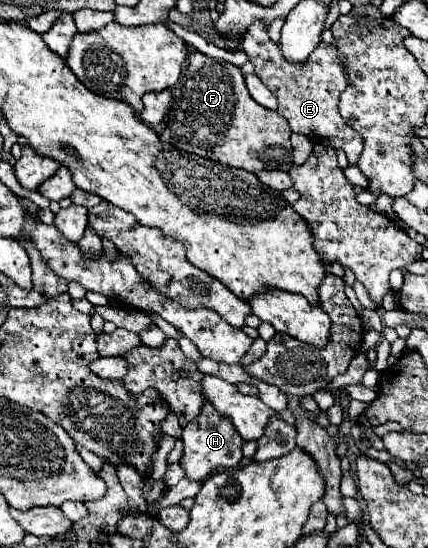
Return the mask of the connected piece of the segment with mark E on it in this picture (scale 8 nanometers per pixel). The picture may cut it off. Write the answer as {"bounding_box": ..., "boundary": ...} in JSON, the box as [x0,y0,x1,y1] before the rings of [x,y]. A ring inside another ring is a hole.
{"bounding_box":[241,25,363,165],"boundary":[[[251,25],[247,35],[243,35],[241,49],[255,65],[255,75],[271,89],[271,93],[279,101],[279,113],[289,121],[293,133],[303,133],[315,143],[343,149],[349,163],[357,165],[359,153],[363,149],[363,139],[343,121],[337,111],[339,95],[345,91],[347,83],[343,77],[343,65],[337,59],[337,47],[321,43],[311,57],[303,65],[291,65],[285,61],[277,43],[267,37],[267,29],[263,25]]]}

